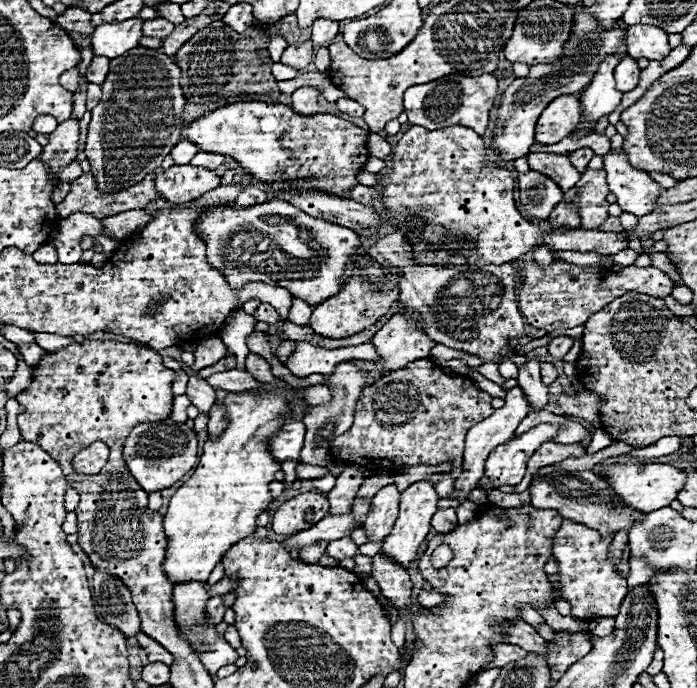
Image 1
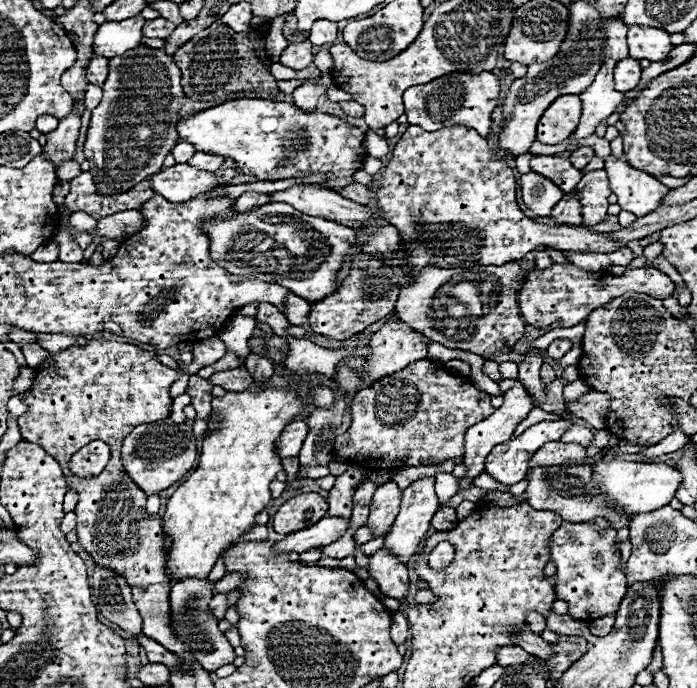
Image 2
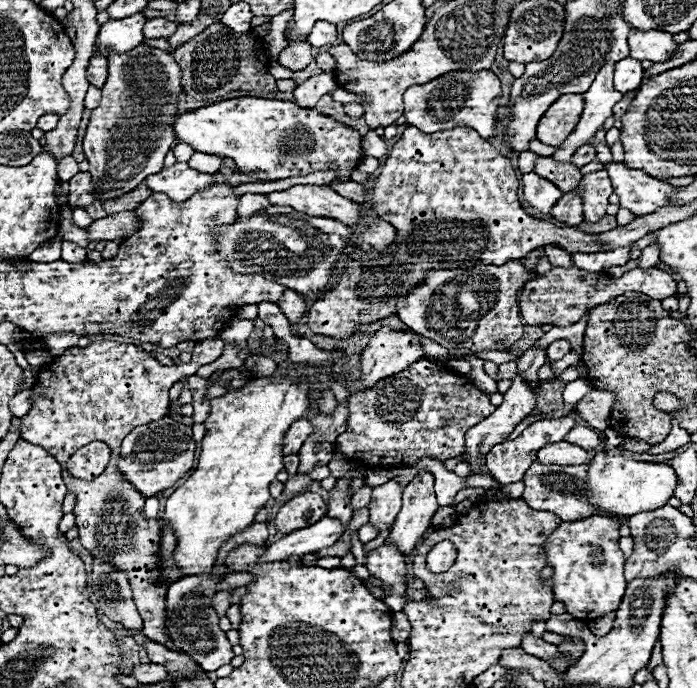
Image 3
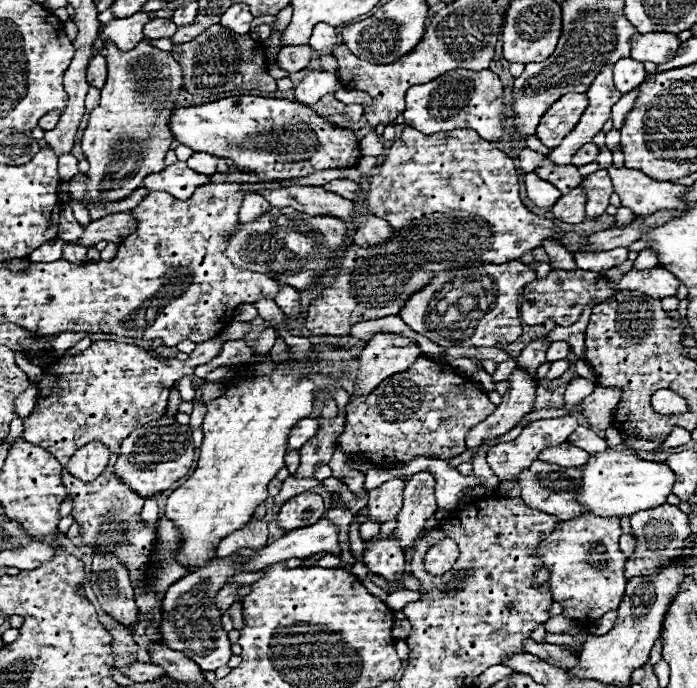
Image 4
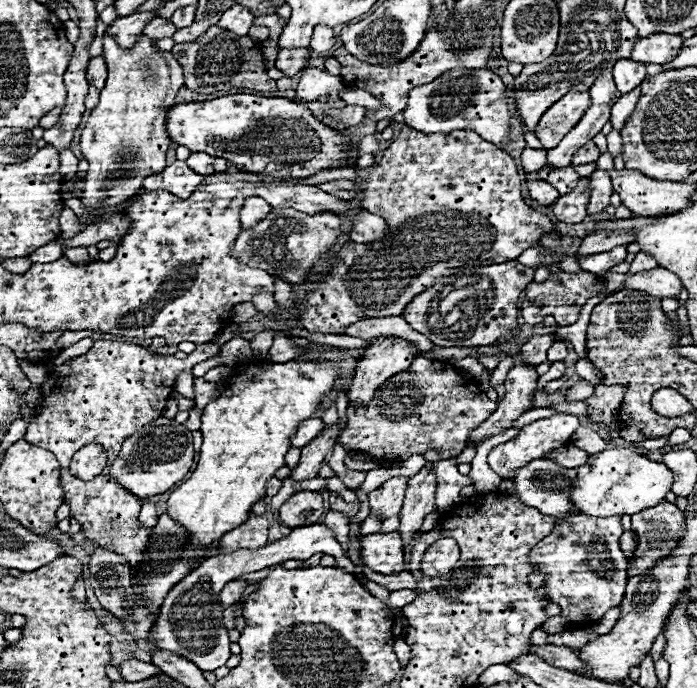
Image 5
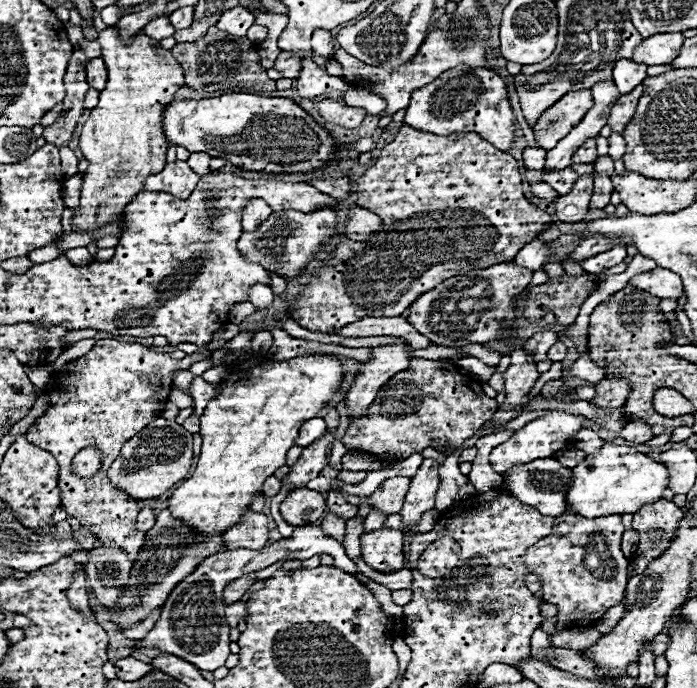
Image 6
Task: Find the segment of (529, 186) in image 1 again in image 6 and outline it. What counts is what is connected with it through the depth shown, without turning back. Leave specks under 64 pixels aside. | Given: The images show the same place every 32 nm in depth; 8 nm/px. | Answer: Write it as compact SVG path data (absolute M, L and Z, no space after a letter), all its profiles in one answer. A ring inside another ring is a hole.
M546 182L532 184L530 192L532 192L532 196L536 196L540 200L548 200L548 202L552 202L554 198L558 198L558 192L554 188L550 188L550 184L546 184Z

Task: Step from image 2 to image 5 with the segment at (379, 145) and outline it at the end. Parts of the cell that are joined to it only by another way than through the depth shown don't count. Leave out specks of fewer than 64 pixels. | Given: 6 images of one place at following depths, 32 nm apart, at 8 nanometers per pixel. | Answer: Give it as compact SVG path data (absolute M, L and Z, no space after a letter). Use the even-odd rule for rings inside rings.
M374 134L364 136L356 148L358 148L360 154L378 154L380 152L380 144L378 144L378 140L376 140Z

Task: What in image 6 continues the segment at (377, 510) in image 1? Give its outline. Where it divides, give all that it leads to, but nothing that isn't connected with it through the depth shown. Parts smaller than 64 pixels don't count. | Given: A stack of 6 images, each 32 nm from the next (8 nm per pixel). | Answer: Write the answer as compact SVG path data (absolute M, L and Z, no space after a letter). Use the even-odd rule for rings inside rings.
M394 476L382 482L382 486L370 494L370 506L386 516L398 514L402 510L404 496L408 492L410 478L404 476Z

